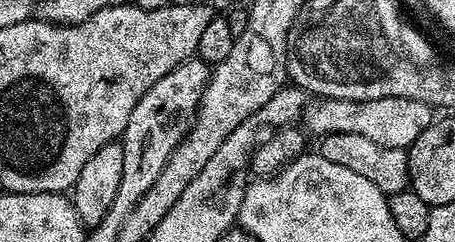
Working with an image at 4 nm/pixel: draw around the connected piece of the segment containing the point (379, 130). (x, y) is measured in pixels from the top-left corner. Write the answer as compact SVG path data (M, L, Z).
M325 98L308 105L305 111L306 129L318 136L328 134L353 134L355 136L369 136L369 140L381 144L385 148L407 150L415 143L417 136L425 132L433 121L432 107L421 100L408 98L382 98L381 100L341 100L340 98Z

